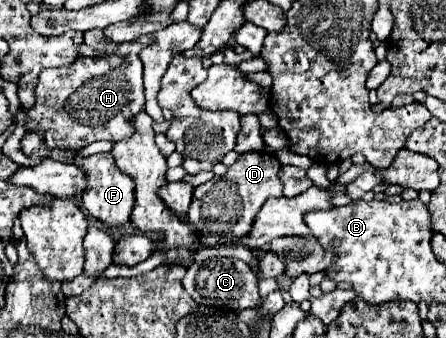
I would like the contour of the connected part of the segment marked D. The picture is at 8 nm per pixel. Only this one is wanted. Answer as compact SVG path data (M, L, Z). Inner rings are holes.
M266 151L244 153L236 159L234 165L228 167L228 173L224 177L214 177L196 187L188 209L188 223L194 227L200 243L204 247L222 247L234 245L236 241L250 235L254 217L264 205L264 201L268 197L282 197L282 183L278 179L278 171L280 163L274 155Z

